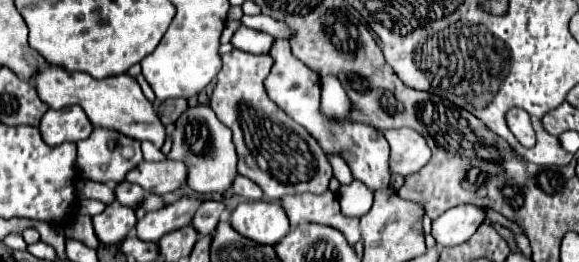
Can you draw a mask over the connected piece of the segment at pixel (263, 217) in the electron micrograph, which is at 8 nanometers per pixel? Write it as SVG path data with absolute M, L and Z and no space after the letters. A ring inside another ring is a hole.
M277 201L241 203L231 213L229 221L237 233L263 245L275 245L291 229L287 215Z

